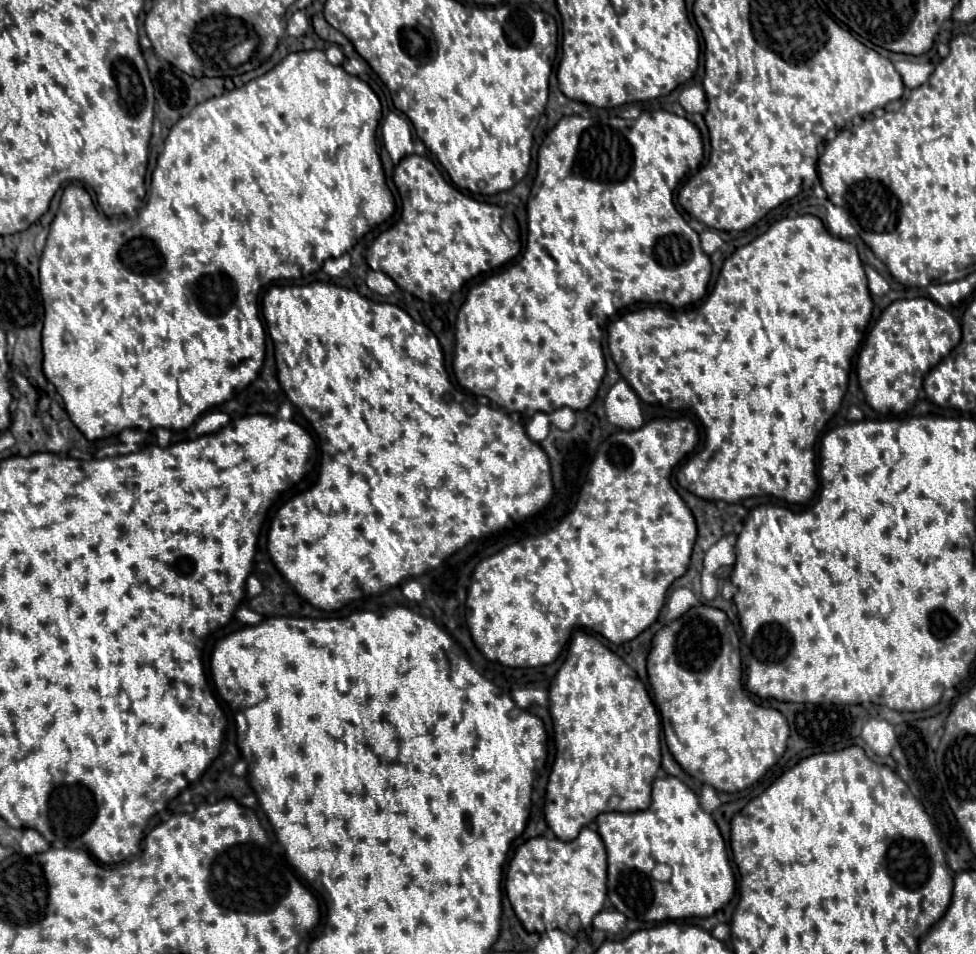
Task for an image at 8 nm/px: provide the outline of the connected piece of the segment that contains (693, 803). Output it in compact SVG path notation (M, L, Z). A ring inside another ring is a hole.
M663 777L663 779L655 779L653 781L653 801L647 809L643 811L635 811L635 813L601 813L597 819L597 831L605 843L605 849L607 849L607 897L609 901L613 903L613 907L617 911L621 911L625 917L629 919L639 919L639 921L675 921L675 919L687 919L687 917L709 917L713 915L715 911L719 911L723 905L727 905L735 893L735 875L733 875L733 869L731 869L731 863L729 863L729 857L727 857L727 851L725 851L725 843L723 843L723 837L713 821L713 817L709 813L705 813L699 805L699 799L697 795L677 777ZM657 863L667 863L671 869L673 869L673 875L667 883L661 883L661 881L655 881L651 877L651 871Z

